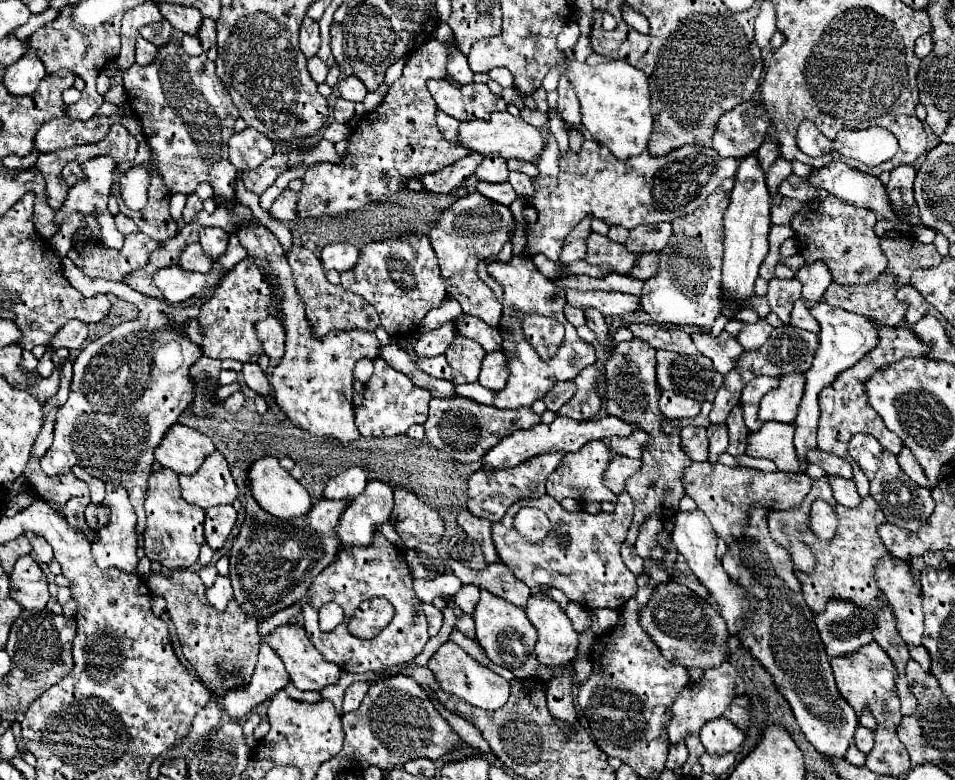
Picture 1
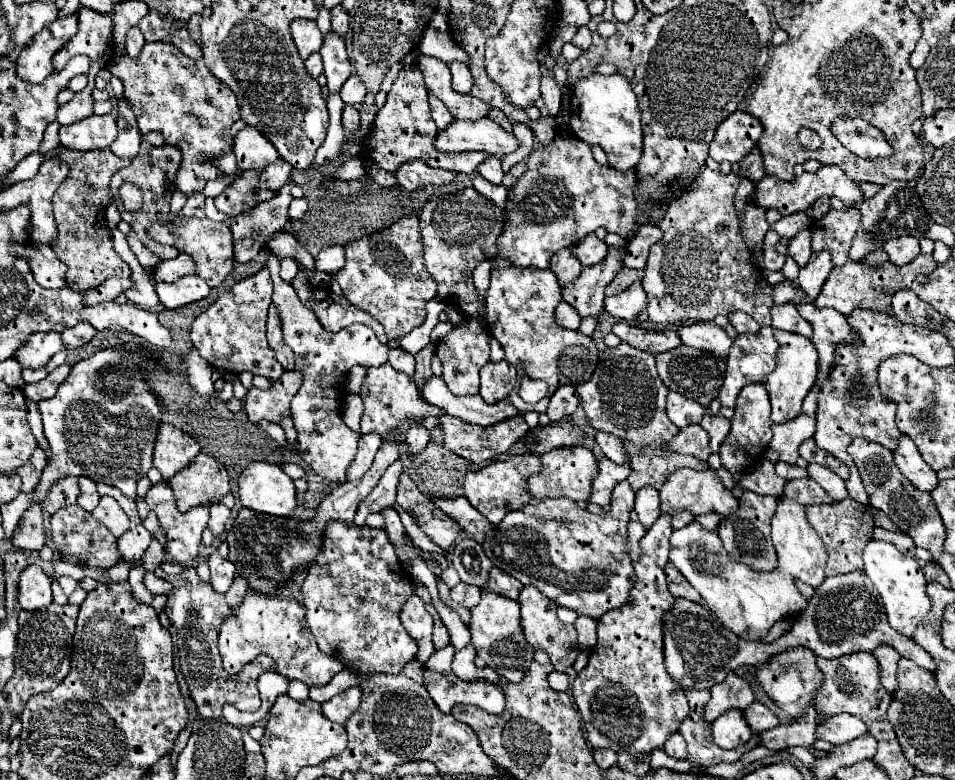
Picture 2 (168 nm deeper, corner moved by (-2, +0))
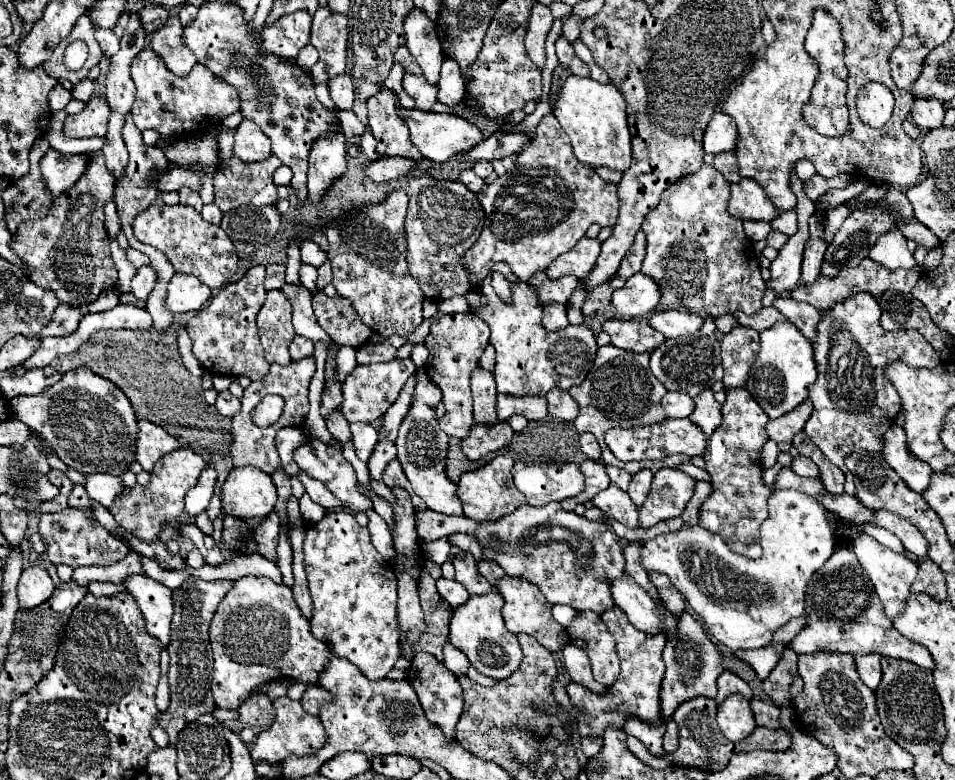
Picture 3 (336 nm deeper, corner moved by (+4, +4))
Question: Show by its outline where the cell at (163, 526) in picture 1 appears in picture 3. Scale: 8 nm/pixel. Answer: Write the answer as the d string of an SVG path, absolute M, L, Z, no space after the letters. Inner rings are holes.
M210 465L204 467L204 475L200 475L200 483L196 483L196 487L192 487L192 491L188 491L186 495L186 505L188 505L188 515L200 515L202 511L206 511L210 497L214 495L214 485L216 485L218 473L216 469L212 469Z

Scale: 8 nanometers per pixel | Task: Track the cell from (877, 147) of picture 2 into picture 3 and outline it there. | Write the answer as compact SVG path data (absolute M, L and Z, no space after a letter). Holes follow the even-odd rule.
M816 9L812 15L812 27L806 35L804 43L808 55L816 61L820 73L814 81L810 101L802 111L804 121L808 127L816 129L820 135L826 137L840 137L848 131L848 107L846 107L846 79L848 69L844 65L844 39L840 33L840 23L824 9Z

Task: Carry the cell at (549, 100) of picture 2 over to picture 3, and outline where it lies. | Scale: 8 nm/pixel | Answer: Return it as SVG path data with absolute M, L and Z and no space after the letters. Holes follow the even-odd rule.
M534 3L532 17L530 17L530 29L528 29L528 35L526 35L526 51L538 67L542 67L544 59L546 59L544 41L548 37L552 23L554 23L554 17L552 17L550 9L542 3Z

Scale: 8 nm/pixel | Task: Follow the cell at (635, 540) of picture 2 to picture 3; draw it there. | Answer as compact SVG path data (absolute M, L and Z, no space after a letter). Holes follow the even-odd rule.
M614 483L600 491L596 495L596 499L592 499L592 503L608 517L624 523L626 527L634 529L638 525L638 509L636 505L632 503L632 499L628 497L626 491L622 491L620 487L616 487Z

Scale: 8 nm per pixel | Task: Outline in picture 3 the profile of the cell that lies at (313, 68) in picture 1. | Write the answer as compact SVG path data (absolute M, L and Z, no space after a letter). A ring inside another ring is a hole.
M312 45L302 47L300 53L298 53L298 57L296 57L296 63L298 63L304 71L310 71L316 61L318 61L318 51L316 51Z

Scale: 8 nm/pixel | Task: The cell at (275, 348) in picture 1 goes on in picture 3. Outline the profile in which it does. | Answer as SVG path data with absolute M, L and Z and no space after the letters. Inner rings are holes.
M280 289L268 291L268 297L258 313L258 335L266 353L268 363L288 365L288 345L294 339L292 327L292 305Z

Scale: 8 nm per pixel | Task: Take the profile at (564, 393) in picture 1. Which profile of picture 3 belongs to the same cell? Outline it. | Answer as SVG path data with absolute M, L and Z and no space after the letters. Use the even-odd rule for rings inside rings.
M552 389L548 395L548 411L550 417L554 419L562 419L562 421L574 421L576 413L578 413L578 403L574 401L574 397L564 391L564 389Z

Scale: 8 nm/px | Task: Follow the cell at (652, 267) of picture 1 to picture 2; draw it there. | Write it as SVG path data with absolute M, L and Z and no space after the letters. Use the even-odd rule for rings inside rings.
M622 267L618 271L618 275L614 277L614 281L606 287L606 295L616 295L620 291L624 291L626 287L630 287L634 281L642 281L644 277L644 271L642 269L628 269L628 267Z

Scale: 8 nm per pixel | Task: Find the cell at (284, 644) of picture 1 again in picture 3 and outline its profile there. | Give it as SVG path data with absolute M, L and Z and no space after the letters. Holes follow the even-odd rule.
M242 577L234 581L210 623L210 645L214 655L214 703L228 711L238 709L266 681L296 679L316 685L330 657L328 645L312 635L310 623L300 615L292 589L276 585L268 577Z

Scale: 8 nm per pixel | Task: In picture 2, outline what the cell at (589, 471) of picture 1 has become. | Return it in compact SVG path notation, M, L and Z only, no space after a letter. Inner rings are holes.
M586 447L552 449L544 453L540 459L542 459L542 471L530 477L530 487L528 487L536 499L546 499L546 497L568 497L572 501L590 499L592 483L598 475L598 461L590 449Z

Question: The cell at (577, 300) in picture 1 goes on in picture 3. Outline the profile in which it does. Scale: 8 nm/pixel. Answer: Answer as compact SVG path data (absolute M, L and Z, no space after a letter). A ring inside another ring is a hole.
M636 273L622 289L614 291L612 305L622 317L648 317L660 305L660 287L652 277Z

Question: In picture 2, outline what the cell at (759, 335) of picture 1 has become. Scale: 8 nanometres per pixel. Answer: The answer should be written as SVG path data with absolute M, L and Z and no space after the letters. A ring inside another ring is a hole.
M736 311L736 313L730 315L728 319L730 319L730 323L734 325L734 329L736 329L738 333L754 333L754 335L758 335L758 329L762 327L760 323L756 323L754 319L750 319L750 315L746 315L746 313L742 313L742 311Z

